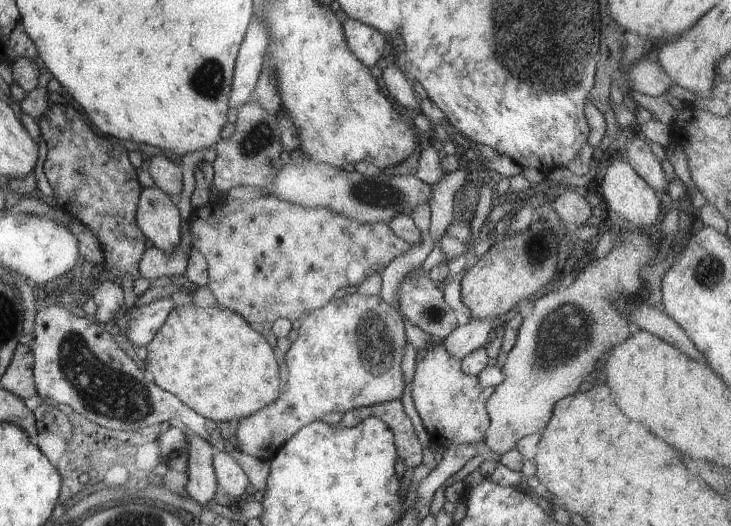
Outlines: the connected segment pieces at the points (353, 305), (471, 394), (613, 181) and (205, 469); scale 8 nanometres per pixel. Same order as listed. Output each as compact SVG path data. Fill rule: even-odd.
M358 292L340 293L322 308L304 316L298 325L298 339L286 352L288 381L275 401L239 422L235 434L238 449L254 458L269 460L304 425L318 421L325 414L344 413L353 408L402 398L405 380L401 364L407 345L404 320L400 311L379 296L364 296Z
M437 342L417 365L411 385L413 399L430 442L439 447L476 445L485 438L491 421L486 401L495 388L482 387L477 377L464 374L461 360L450 356L441 342Z
M614 161L606 170L602 180L603 207L607 215L626 218L638 226L658 222L660 200L656 192L633 168L630 163Z
M187 432L189 457L187 466L188 483L185 486L190 498L201 505L212 501L217 488L217 476L213 465L215 450L201 436Z

